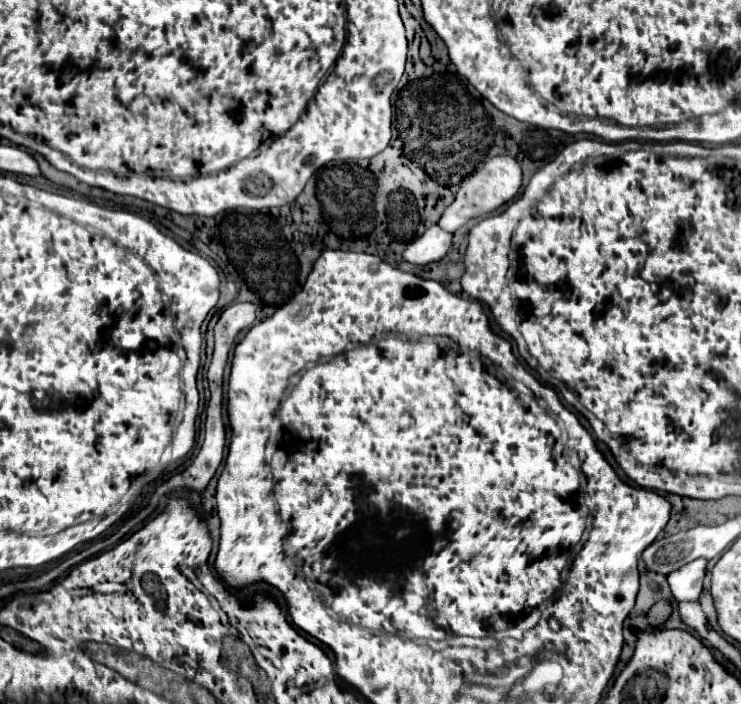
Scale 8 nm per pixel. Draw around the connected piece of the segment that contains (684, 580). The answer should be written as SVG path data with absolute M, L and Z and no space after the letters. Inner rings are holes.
M696 558L694 562L688 562L682 568L674 570L672 574L668 574L670 590L672 590L672 594L674 594L674 598L678 602L698 600L698 596L702 592L700 584L704 580L706 566L708 566L706 558Z

